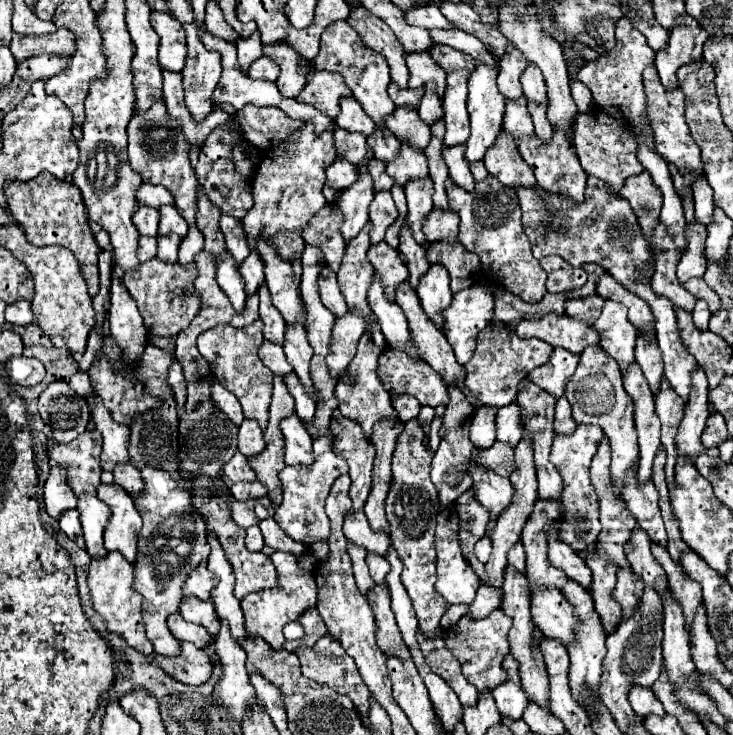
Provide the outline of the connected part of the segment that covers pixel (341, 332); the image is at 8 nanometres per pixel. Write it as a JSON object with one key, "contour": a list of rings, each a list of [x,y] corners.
{"contour":[[[348,312],[344,318],[338,318],[332,330],[332,344],[326,356],[326,366],[334,380],[348,368],[356,354],[360,336],[364,334],[364,320],[354,312]]]}

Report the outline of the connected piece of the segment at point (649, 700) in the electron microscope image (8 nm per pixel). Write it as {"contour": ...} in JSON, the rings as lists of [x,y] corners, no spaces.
{"contour":[[[632,688],[632,692],[628,694],[628,702],[630,702],[632,710],[636,712],[636,716],[640,716],[640,718],[646,718],[650,714],[656,714],[656,716],[666,714],[662,704],[656,700],[656,696],[650,688]]]}

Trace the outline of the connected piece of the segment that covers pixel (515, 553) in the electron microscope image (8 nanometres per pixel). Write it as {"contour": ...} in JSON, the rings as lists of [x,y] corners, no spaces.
{"contour":[[[518,542],[510,552],[508,552],[508,566],[512,566],[518,572],[524,572],[524,546]]]}

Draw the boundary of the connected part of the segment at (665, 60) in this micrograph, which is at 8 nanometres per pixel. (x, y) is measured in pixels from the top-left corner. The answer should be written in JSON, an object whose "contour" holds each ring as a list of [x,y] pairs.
{"contour":[[[682,16],[680,26],[676,26],[670,34],[668,46],[656,52],[656,68],[666,90],[678,88],[676,72],[680,66],[702,60],[702,46],[706,40],[708,32],[704,32],[692,16]]]}

